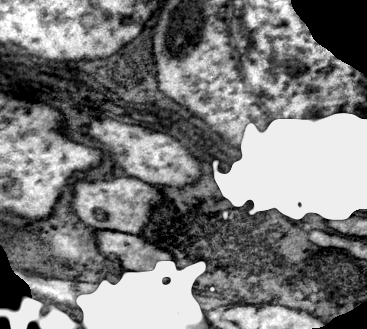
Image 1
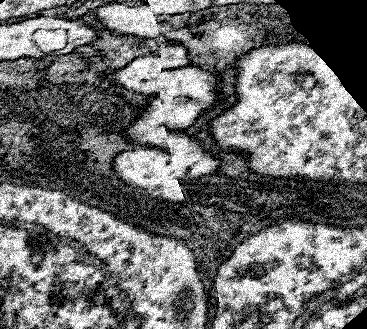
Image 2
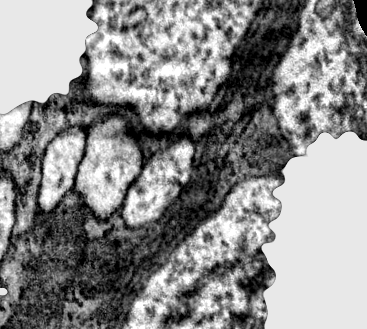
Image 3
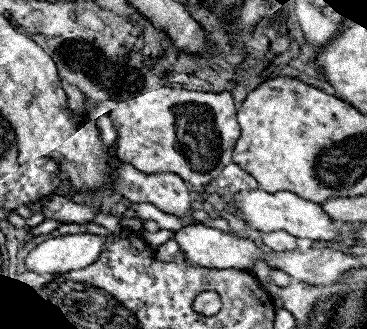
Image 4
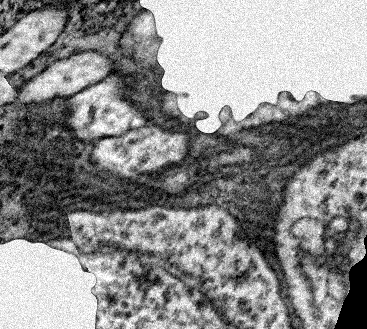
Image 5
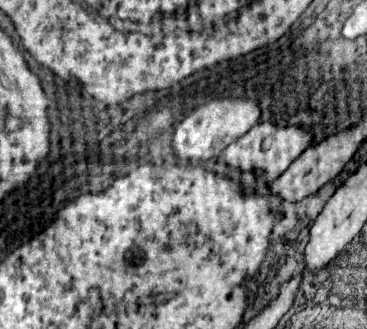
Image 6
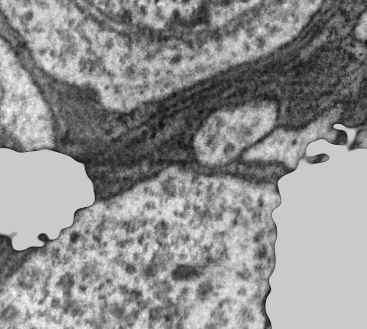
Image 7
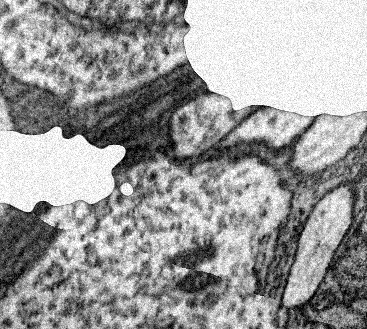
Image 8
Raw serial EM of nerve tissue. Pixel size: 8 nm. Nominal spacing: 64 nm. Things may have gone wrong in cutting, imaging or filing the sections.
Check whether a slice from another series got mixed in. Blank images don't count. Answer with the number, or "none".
4

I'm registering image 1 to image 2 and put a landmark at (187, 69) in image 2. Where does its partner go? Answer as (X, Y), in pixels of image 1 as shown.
(117, 228)

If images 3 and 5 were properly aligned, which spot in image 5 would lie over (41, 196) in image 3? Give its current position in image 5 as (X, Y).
(59, 70)

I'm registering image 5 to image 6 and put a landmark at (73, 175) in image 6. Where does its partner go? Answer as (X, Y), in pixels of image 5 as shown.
(278, 156)

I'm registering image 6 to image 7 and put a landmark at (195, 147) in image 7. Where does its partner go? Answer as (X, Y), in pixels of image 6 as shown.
(182, 133)

